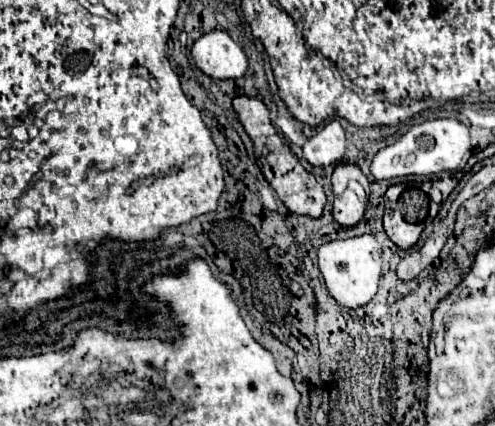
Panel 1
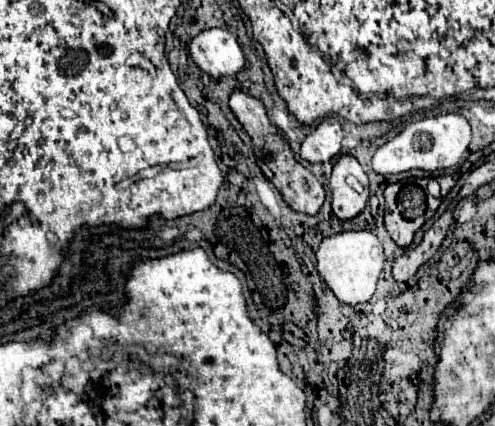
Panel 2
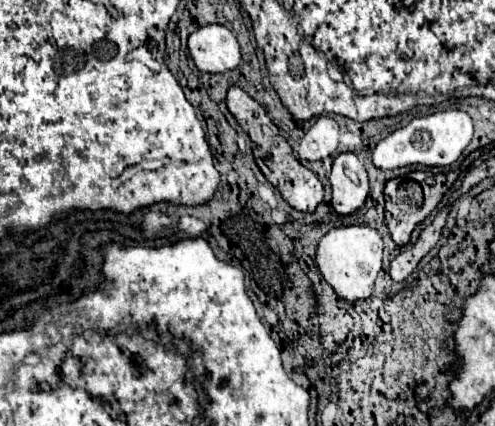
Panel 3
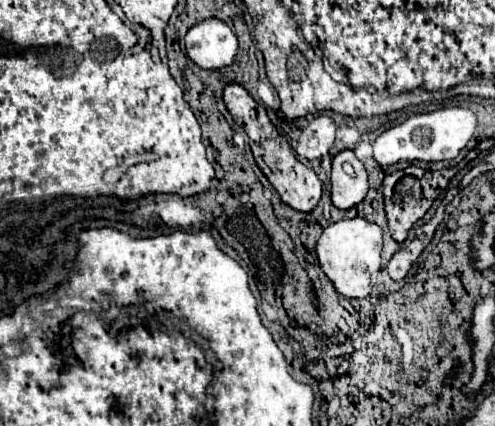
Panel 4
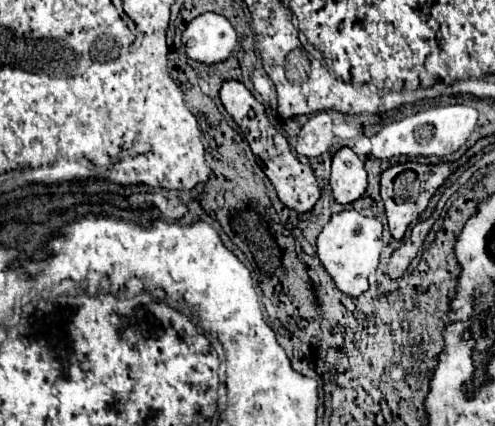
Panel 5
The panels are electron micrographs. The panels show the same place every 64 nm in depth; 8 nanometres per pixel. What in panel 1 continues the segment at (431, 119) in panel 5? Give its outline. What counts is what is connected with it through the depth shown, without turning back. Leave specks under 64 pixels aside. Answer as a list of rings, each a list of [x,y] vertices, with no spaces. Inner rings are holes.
[[[452,118],[442,120],[428,120],[422,124],[412,126],[398,142],[392,146],[382,148],[370,166],[370,172],[376,180],[388,180],[396,176],[428,176],[428,174],[440,174],[448,170],[456,170],[464,158],[464,154],[470,150],[470,134],[464,124]]]

